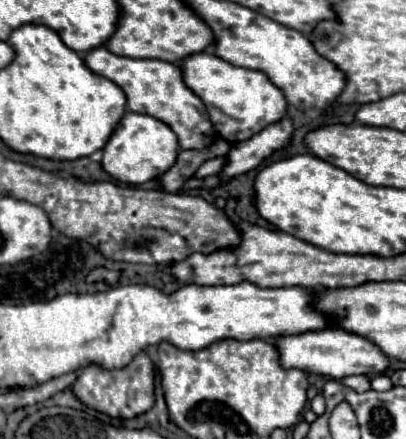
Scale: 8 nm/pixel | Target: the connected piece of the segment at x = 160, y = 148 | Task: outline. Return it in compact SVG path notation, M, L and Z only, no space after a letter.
M127 112L119 126L115 128L113 136L109 138L107 146L103 148L101 164L113 178L125 184L143 184L165 174L175 164L177 152L179 152L177 136L165 122L147 114Z

